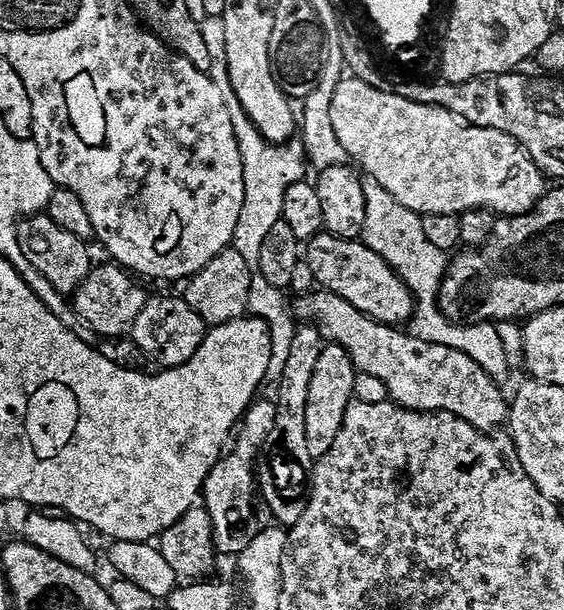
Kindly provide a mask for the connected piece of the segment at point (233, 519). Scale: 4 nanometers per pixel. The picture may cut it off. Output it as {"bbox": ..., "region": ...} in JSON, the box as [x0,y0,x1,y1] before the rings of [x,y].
{"bbox":[201,400,277,556],"region":[[[257,400],[247,409],[237,430],[238,446],[231,455],[220,458],[219,463],[209,472],[201,495],[215,529],[215,549],[220,555],[238,556],[255,538],[261,523],[255,519],[255,506],[251,503],[251,493],[257,490],[257,462],[261,447],[266,443],[269,432],[277,424],[277,405],[274,401]]]}

